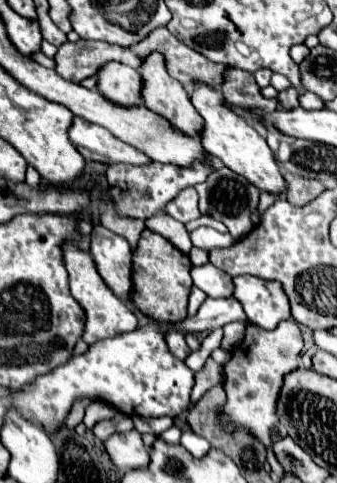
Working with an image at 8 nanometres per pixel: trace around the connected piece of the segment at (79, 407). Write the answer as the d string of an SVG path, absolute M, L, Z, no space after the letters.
M83 398L74 404L65 420L70 429L74 429L79 423L82 422L86 407L95 400L95 398Z

